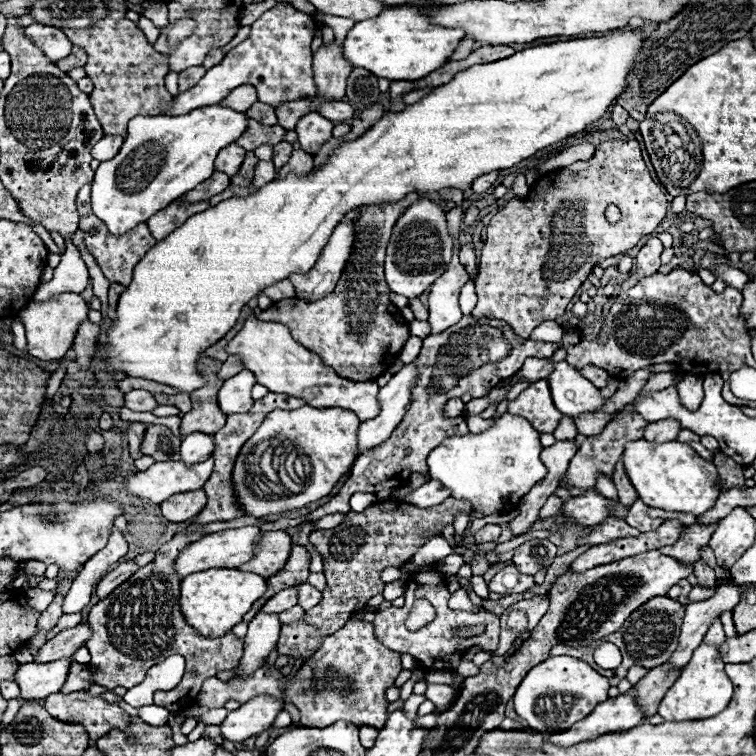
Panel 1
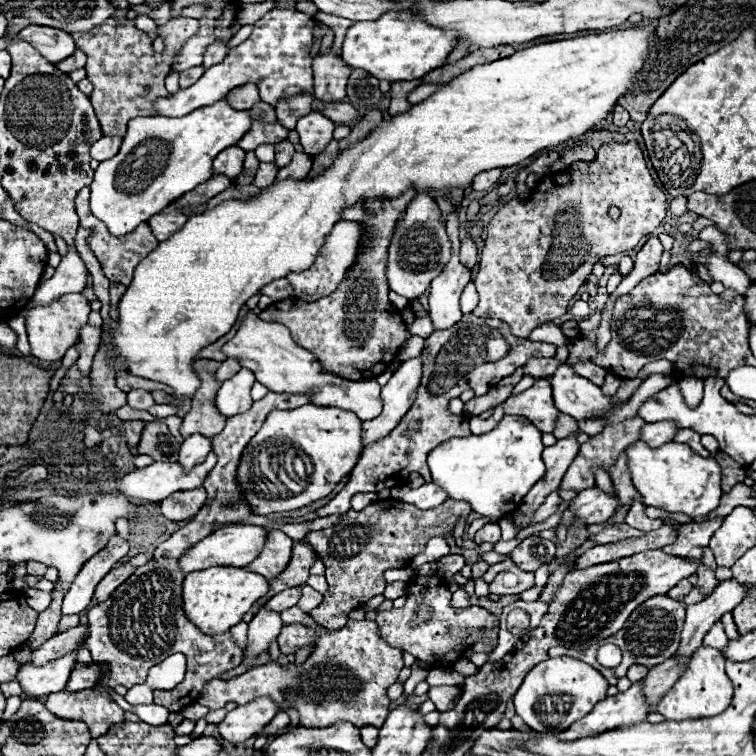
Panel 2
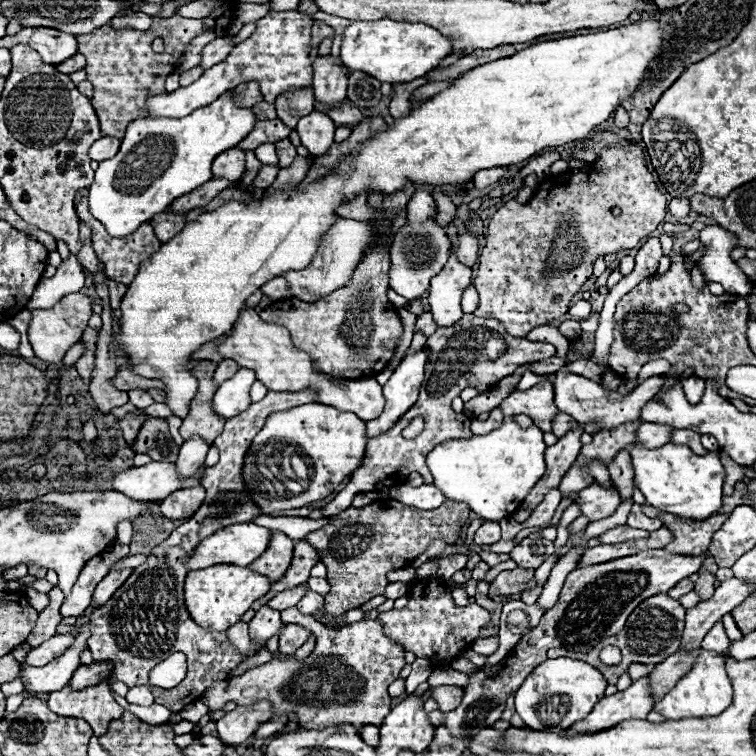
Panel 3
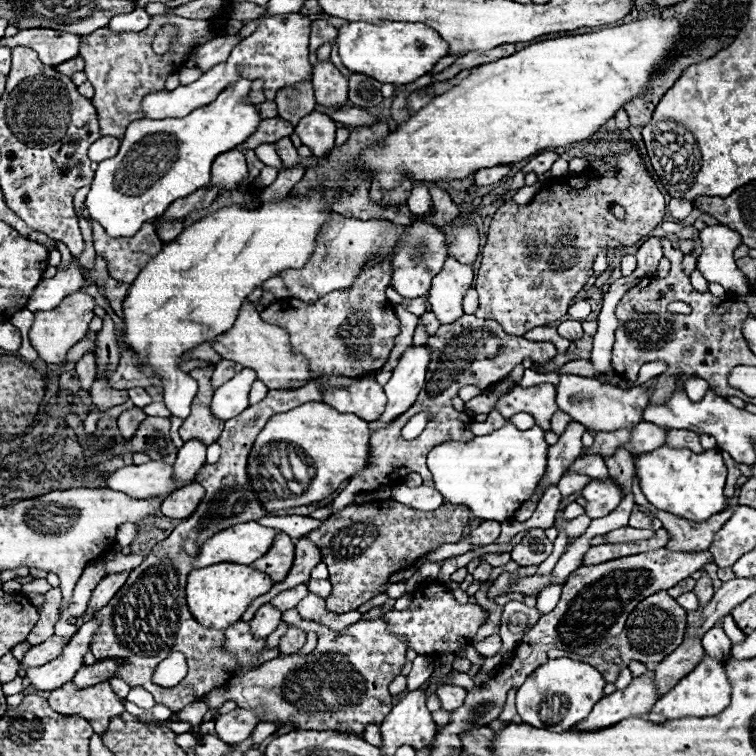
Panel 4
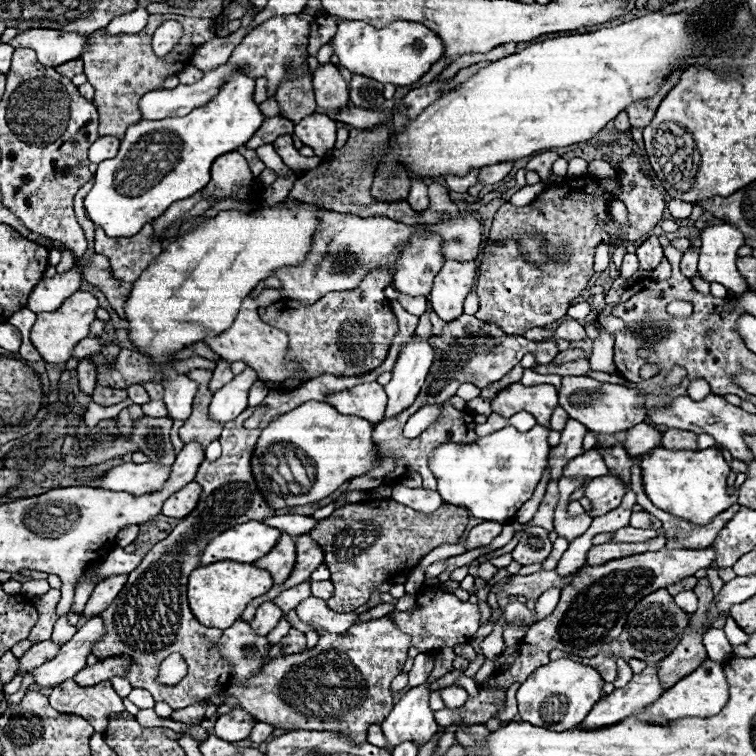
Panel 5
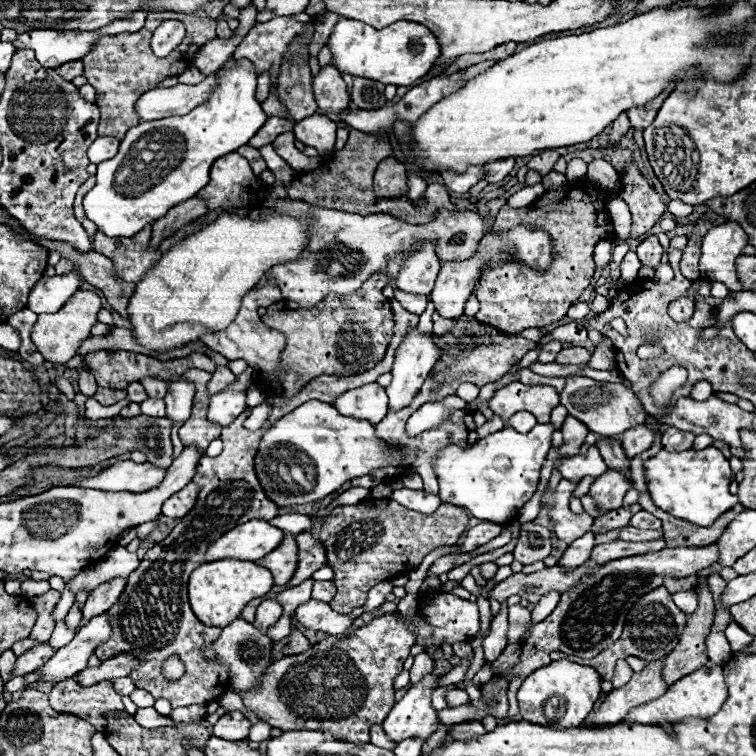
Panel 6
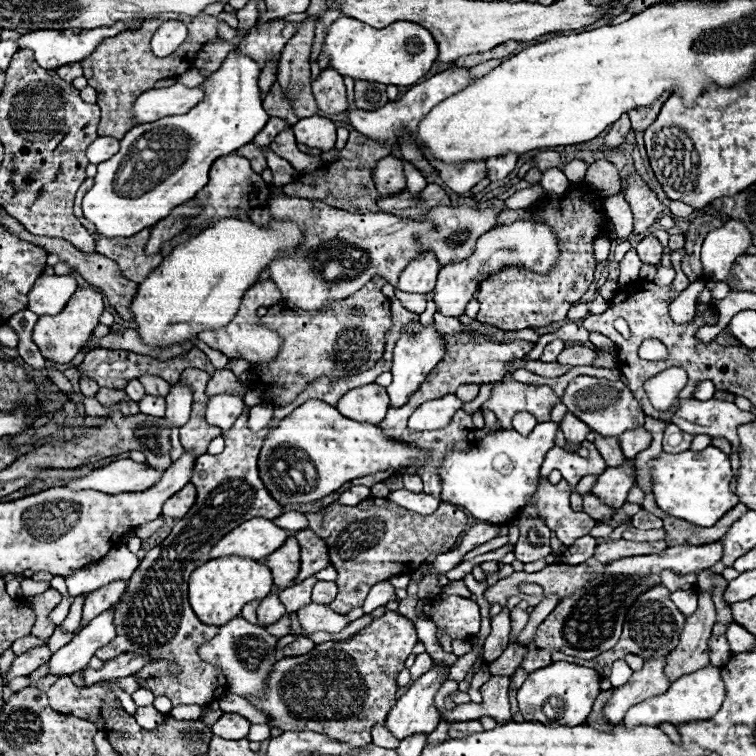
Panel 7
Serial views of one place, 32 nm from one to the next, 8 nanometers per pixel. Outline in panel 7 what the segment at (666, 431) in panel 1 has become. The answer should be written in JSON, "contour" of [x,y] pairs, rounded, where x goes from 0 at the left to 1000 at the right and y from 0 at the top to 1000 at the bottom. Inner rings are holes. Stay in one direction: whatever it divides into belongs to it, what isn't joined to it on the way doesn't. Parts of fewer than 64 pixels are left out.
{"contour":[[[844,566],[844,569],[831,569],[828,574],[820,574],[817,585],[820,585],[820,593],[823,593],[825,603],[839,606],[844,598],[849,598],[852,593],[860,590],[862,577],[852,566]]]}

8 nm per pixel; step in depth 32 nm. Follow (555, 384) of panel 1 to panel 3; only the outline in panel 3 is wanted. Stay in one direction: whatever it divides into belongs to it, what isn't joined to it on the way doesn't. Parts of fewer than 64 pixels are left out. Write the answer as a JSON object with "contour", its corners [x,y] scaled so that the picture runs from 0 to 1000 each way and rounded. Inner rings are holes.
{"contour":[[[746,487],[735,492],[735,505],[733,505],[738,542],[754,548],[765,561],[788,561],[794,569],[810,569],[812,563],[847,556],[849,537],[854,537],[854,532],[870,519],[873,511],[876,511],[876,500],[862,497],[847,511],[841,511],[841,516],[836,516],[833,521],[820,521],[817,516],[802,516],[796,508],[786,503],[778,503],[765,495],[754,495]]]}

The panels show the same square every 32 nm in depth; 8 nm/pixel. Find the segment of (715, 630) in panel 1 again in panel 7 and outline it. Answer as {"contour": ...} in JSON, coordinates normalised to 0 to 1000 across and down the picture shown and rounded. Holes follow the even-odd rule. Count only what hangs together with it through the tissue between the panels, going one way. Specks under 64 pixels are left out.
{"contour":[[[942,841],[939,844],[939,878],[942,881],[958,881],[968,870],[963,849],[958,841]]]}

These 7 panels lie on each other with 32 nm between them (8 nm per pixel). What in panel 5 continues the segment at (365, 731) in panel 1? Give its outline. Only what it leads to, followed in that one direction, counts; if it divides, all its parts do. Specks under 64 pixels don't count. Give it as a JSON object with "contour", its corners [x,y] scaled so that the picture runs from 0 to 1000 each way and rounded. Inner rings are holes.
{"contour":[[[492,958],[487,963],[487,981],[495,984],[495,987],[500,987],[500,989],[511,989],[513,987],[513,981],[511,981],[511,976],[505,971],[505,963],[500,958]]]}

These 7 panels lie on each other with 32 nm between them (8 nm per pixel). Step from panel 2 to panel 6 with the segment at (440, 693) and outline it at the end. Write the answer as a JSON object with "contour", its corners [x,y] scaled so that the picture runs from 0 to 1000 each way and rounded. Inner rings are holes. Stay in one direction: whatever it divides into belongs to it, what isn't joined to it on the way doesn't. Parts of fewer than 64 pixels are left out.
{"contour":[[[595,913],[590,915],[590,926],[593,926],[593,934],[608,934],[608,931],[619,931],[619,918],[614,913]]]}

